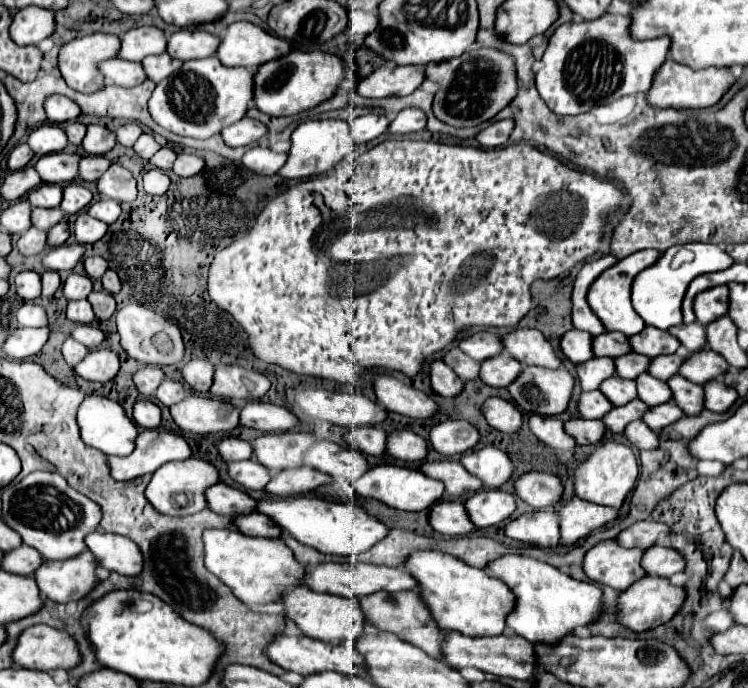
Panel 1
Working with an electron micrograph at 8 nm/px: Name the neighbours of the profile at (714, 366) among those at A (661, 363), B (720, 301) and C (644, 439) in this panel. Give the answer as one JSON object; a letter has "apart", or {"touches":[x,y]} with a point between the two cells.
{"A":{"touches":[681,363]},"B":"apart","C":"apart"}

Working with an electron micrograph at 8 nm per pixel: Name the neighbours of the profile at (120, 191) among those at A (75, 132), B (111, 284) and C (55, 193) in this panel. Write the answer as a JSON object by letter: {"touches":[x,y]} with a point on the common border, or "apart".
{"A":"apart","B":"apart","C":"apart"}

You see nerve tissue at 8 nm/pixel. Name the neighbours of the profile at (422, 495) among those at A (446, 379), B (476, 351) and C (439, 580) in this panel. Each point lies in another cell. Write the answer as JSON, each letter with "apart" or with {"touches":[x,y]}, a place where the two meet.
{"A":"apart","B":"apart","C":"apart"}

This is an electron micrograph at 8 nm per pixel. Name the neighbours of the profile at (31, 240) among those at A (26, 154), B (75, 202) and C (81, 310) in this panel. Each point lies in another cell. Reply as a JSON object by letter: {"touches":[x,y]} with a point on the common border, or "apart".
{"A":"apart","B":"apart","C":"apart"}

